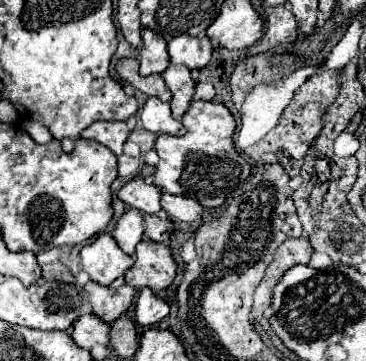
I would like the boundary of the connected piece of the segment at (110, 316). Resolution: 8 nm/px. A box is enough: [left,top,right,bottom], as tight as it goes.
[84,281,136,323]

